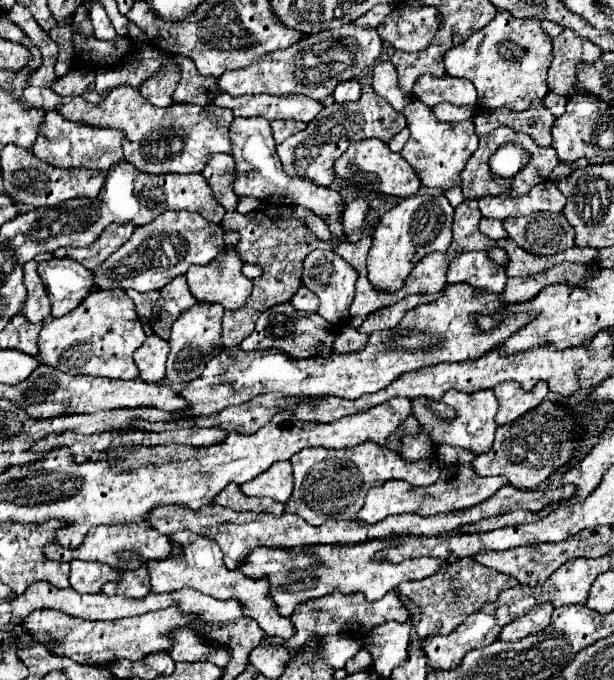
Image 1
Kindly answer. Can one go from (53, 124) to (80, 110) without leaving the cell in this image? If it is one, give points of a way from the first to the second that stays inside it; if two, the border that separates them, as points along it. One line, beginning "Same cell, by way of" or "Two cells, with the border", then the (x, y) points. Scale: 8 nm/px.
Two cells, with the border (45, 113), (54, 111), (61, 114), (63, 119), (71, 120), (72, 122), (79, 122), (80, 124), (87, 124), (88, 126), (98, 128), (115, 129)

